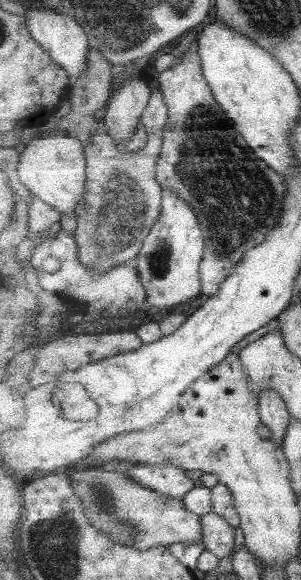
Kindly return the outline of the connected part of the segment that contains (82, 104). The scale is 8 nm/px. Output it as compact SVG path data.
M91 45L90 60L88 61L86 74L83 74L80 78L77 77L76 84L68 96L70 101L74 103L74 112L62 121L54 121L52 123L53 127L56 129L67 129L67 133L69 133L71 137L80 139L84 141L86 146L90 146L92 144L94 131L99 129L100 123L103 122L104 125L107 125L105 118L104 121L100 121L100 119L96 117L96 111L107 108L110 104L113 92L115 91L113 75L117 72L118 70L115 68L115 65L106 59L103 52Z

